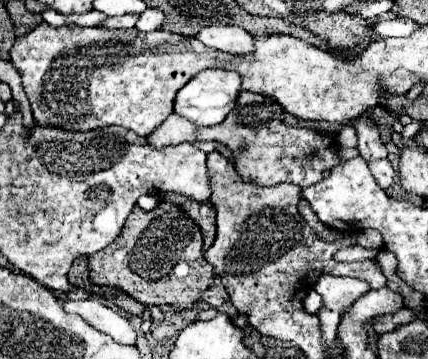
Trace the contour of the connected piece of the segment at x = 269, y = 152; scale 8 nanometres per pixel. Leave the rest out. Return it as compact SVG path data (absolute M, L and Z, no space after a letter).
M240 92L234 110L216 126L196 126L190 120L170 114L150 136L150 144L156 148L180 142L204 142L214 140L224 144L234 154L234 166L242 180L258 186L274 186L280 182L292 182L300 188L320 182L322 172L334 168L338 162L338 140L328 134L322 136L308 128L290 128L280 120L282 108L272 98L254 92Z

